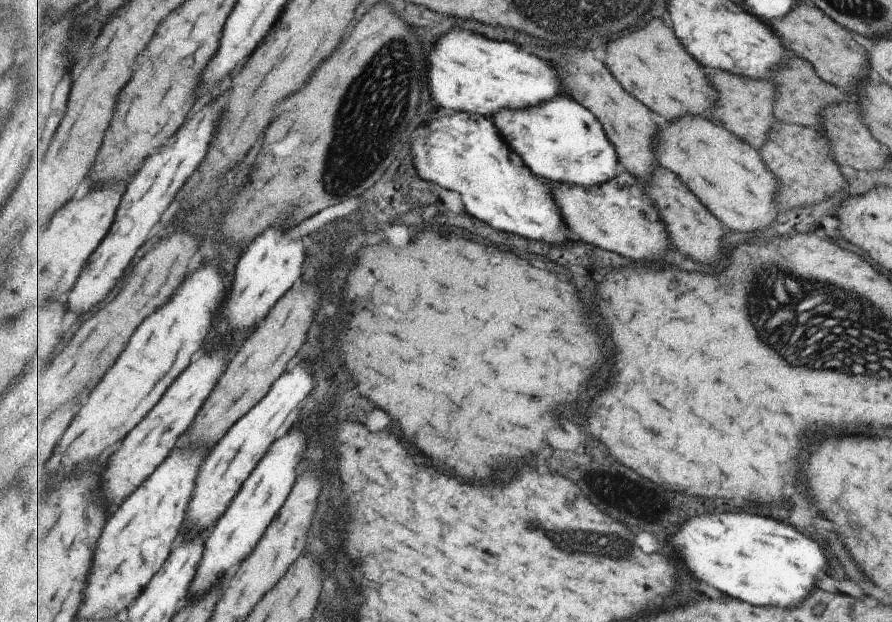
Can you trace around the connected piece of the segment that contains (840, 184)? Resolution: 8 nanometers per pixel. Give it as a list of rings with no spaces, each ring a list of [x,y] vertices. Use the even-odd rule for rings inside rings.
[[[776,121],[769,132],[769,140],[760,154],[769,170],[779,178],[780,191],[777,204],[787,203],[795,207],[819,203],[824,197],[831,197],[845,187],[845,181],[837,172],[833,158],[827,156],[831,148],[829,140],[817,128]],[[805,172],[807,172],[807,200],[805,200]]]

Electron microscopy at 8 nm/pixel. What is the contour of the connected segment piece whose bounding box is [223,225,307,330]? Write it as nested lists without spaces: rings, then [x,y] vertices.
[[[271,225],[262,235],[259,235],[250,245],[245,246],[235,270],[235,280],[231,292],[223,306],[223,316],[231,330],[247,330],[257,322],[267,318],[275,304],[289,292],[289,288],[301,278],[303,264],[307,258],[303,238],[289,240],[285,230]]]

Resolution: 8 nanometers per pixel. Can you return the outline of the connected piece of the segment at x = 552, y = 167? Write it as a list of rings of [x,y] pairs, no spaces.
[[[561,94],[545,104],[526,108],[505,108],[495,114],[495,126],[533,174],[547,182],[555,182],[555,186],[599,190],[603,184],[623,174],[619,152],[609,142],[601,122],[569,96]]]

